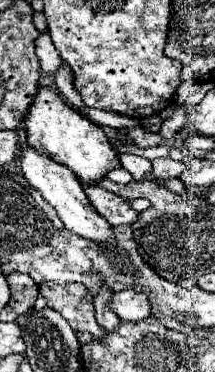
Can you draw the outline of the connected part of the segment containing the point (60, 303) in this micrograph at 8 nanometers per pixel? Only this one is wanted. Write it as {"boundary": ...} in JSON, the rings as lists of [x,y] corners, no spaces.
{"boundary":[[[46,281],[40,285],[40,295],[48,301],[50,309],[58,311],[70,323],[76,333],[88,331],[94,341],[102,341],[106,337],[106,329],[102,329],[94,317],[92,295],[82,283],[58,285]]]}

